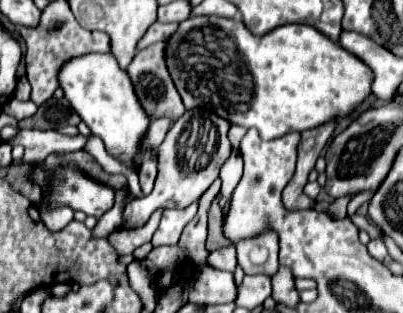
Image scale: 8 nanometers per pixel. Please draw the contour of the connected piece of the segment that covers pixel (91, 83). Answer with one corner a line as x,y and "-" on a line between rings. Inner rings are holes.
92,52
92,54
70,58
62,64
58,72
58,82
72,110
86,122
92,134
98,134
104,140
106,150
110,154
122,158
132,170
136,170
144,160
148,160
150,154
142,152
140,140
148,130
150,120
148,114
140,108
140,102
136,100
126,70
122,70
116,64
114,56

